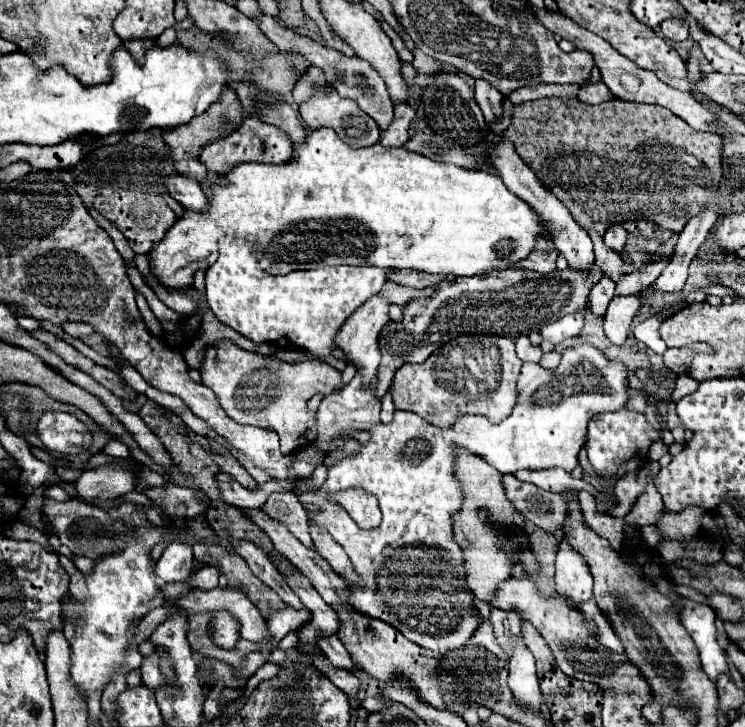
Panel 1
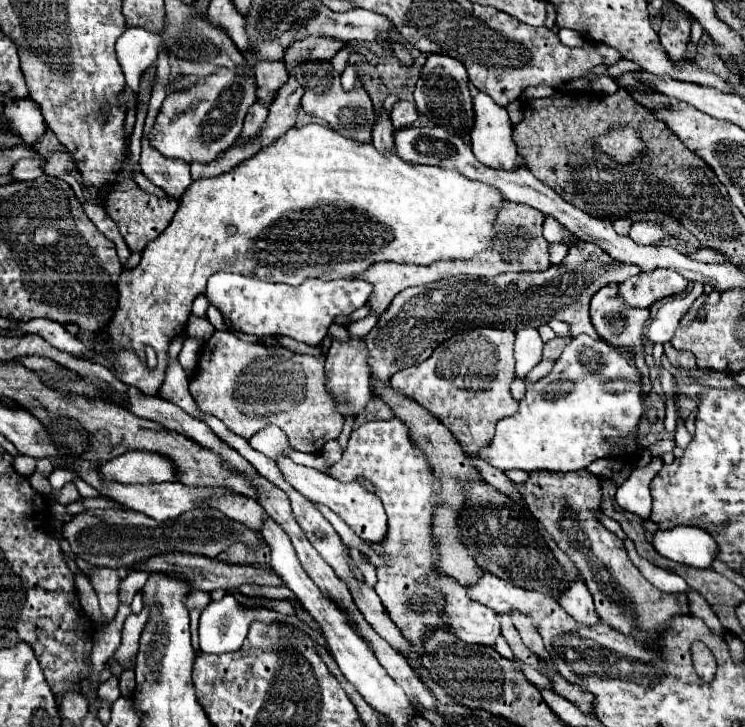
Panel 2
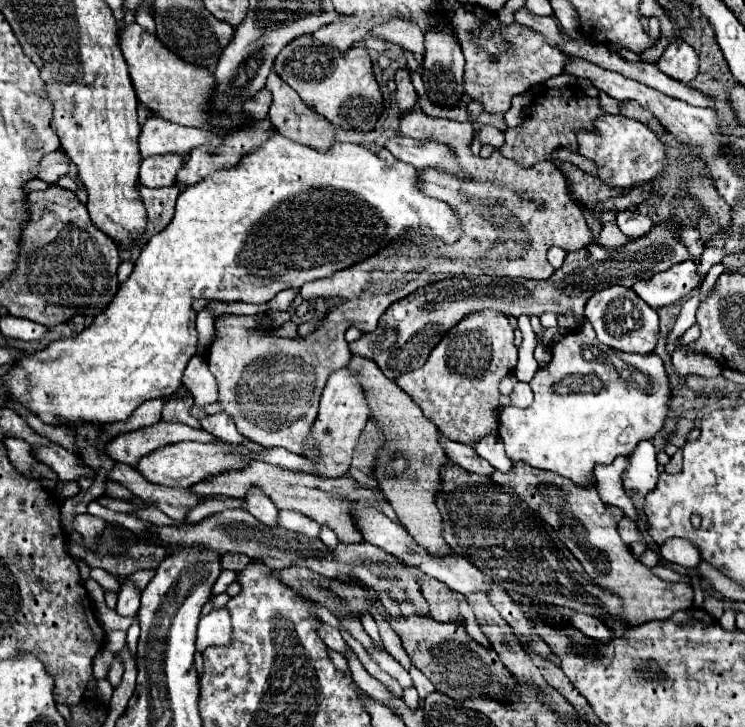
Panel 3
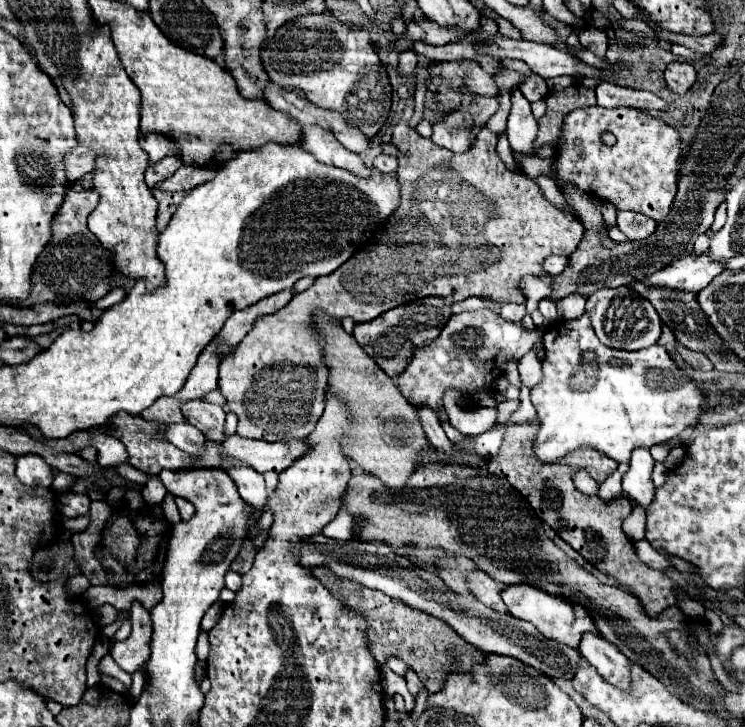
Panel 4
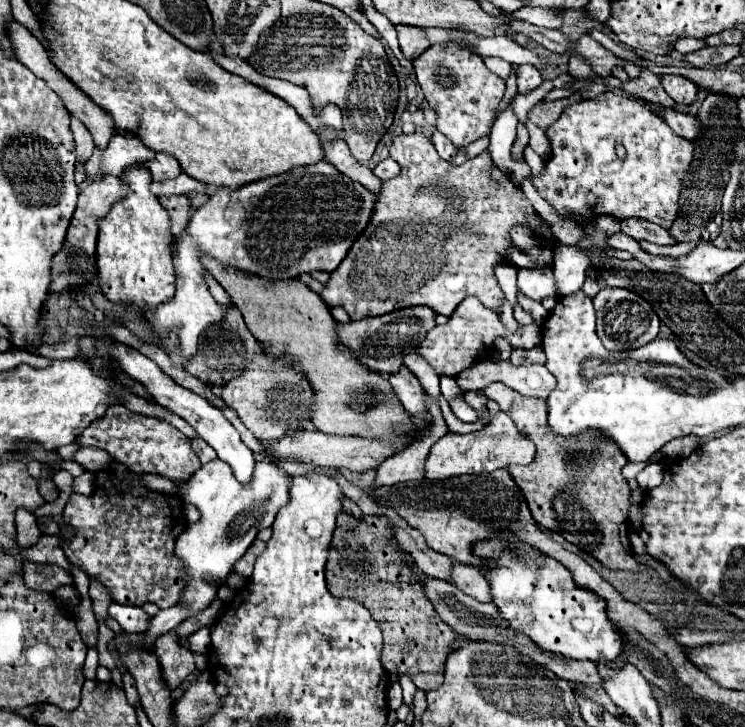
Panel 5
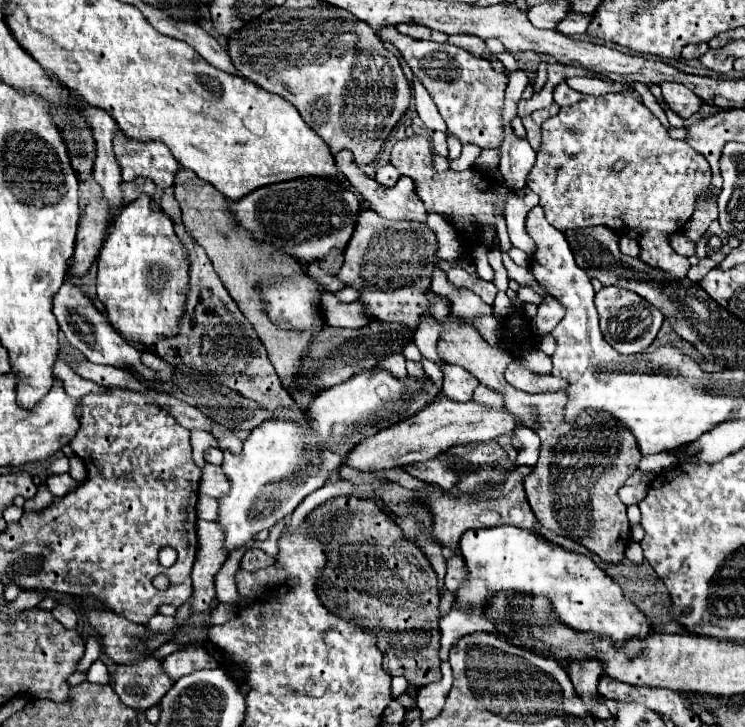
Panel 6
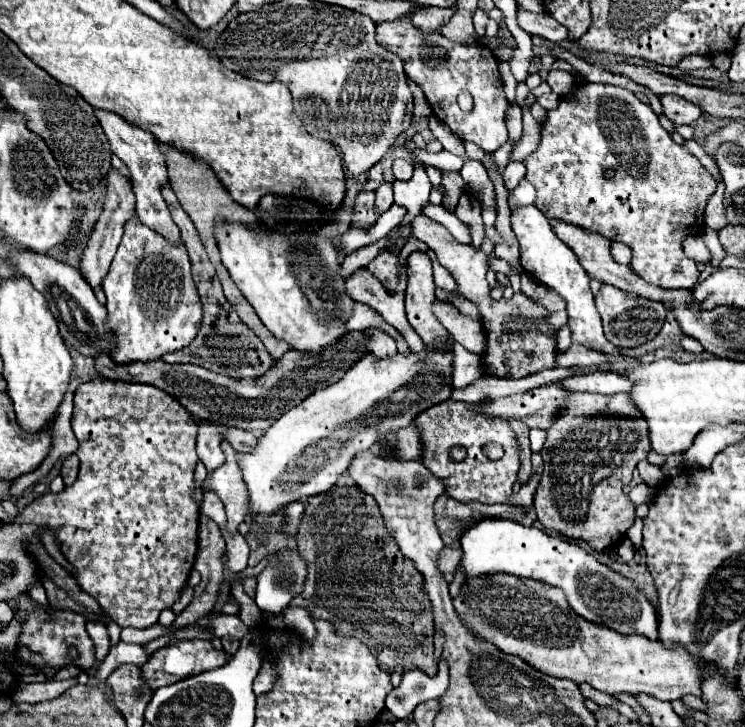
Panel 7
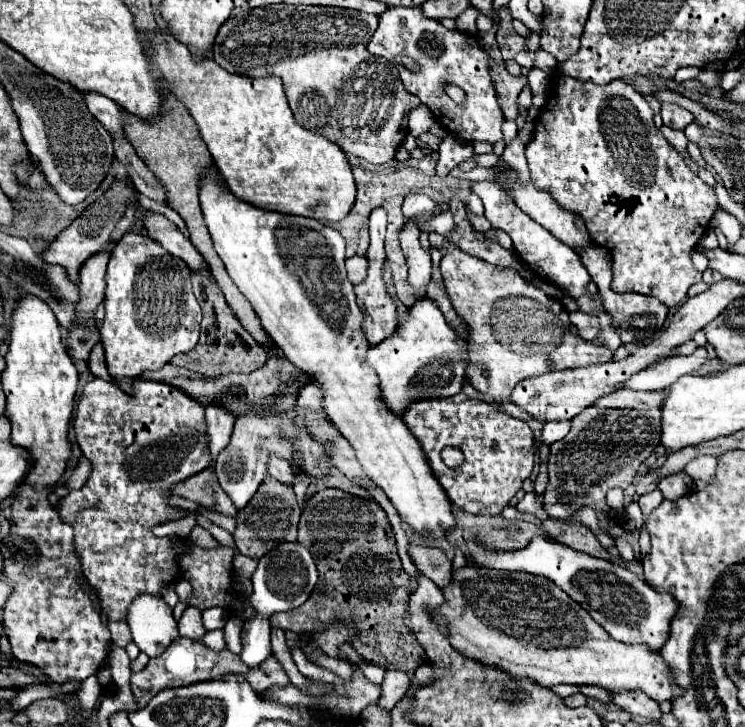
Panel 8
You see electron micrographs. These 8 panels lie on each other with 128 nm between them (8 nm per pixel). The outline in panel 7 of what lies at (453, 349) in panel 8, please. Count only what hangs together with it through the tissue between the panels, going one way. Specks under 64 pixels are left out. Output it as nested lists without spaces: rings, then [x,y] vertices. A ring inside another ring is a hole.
[[[428,348],[420,356],[398,354],[384,360],[368,354],[342,380],[282,414],[250,452],[238,452],[238,466],[248,488],[246,516],[270,516],[290,502],[328,492],[356,454],[370,450],[382,434],[412,424],[420,412],[450,398],[450,362],[450,352],[428,352]]]

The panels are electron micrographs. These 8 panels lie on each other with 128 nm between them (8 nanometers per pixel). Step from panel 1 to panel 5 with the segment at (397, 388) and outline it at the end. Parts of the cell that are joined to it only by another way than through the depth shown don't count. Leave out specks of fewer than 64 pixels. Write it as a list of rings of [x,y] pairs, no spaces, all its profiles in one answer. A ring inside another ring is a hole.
[[[466,298],[460,302],[460,306],[454,310],[454,314],[450,316],[450,322],[444,326],[438,326],[434,330],[430,330],[424,338],[424,342],[418,346],[418,356],[424,358],[436,372],[438,376],[458,376],[464,368],[470,368],[474,362],[478,362],[480,358],[486,358],[496,342],[496,338],[506,338],[510,342],[512,348],[534,348],[542,342],[540,338],[540,326],[536,324],[528,324],[528,326],[520,326],[518,332],[510,332],[500,316],[488,308],[484,308],[480,304],[480,300]]]

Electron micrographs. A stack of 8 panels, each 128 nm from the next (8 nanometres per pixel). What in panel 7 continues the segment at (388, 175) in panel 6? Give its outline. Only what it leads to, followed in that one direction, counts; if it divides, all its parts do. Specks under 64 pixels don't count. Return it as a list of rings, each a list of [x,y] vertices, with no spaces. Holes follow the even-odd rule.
[[[382,182],[376,190],[376,212],[382,214],[392,206],[392,182]]]

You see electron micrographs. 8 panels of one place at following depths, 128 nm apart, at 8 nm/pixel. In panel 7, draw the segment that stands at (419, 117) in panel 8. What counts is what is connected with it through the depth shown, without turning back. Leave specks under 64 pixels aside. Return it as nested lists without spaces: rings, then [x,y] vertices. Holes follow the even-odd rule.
[[[408,80],[408,86],[410,86],[412,96],[414,96],[414,114],[416,114],[416,116],[430,116],[432,110],[430,110],[430,104],[426,102],[424,92],[422,92],[412,80]]]

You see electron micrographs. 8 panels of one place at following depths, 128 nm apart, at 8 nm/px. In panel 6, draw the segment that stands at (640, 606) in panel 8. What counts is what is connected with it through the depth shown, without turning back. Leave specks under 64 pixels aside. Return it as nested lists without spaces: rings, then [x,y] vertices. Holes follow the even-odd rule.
[[[496,526],[490,530],[466,532],[460,540],[460,552],[468,566],[468,582],[456,592],[460,604],[486,606],[496,594],[528,594],[546,596],[552,612],[560,622],[576,632],[594,632],[614,644],[624,644],[632,638],[646,638],[650,632],[648,620],[620,592],[620,586],[606,576],[590,558],[564,550],[538,534],[520,530],[518,526]],[[450,612],[440,620],[440,632],[442,632],[442,646],[440,646],[440,656],[442,660],[448,658],[448,652],[456,640],[460,640],[466,634],[472,632],[496,632],[492,622],[484,614],[472,614],[464,616],[462,612]]]

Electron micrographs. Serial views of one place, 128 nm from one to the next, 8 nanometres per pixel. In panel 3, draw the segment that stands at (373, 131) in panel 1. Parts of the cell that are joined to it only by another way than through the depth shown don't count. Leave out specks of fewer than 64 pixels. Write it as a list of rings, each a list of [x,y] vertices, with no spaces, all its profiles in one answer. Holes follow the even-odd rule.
[[[302,36],[300,40],[292,40],[292,44],[280,52],[274,70],[300,94],[304,104],[338,128],[370,132],[382,114],[382,94],[374,80],[372,62],[364,46],[352,46],[348,52],[336,52],[334,48],[312,44],[312,36]]]

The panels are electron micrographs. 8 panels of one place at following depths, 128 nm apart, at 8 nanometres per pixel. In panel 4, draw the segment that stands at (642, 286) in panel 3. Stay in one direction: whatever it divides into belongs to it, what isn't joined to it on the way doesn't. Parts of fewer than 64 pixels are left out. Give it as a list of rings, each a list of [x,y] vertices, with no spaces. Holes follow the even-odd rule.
[[[706,254],[698,258],[686,256],[684,260],[678,260],[676,264],[670,264],[668,268],[656,272],[656,276],[650,276],[646,280],[646,286],[698,294],[722,270],[724,270],[724,262],[712,262],[706,258]]]

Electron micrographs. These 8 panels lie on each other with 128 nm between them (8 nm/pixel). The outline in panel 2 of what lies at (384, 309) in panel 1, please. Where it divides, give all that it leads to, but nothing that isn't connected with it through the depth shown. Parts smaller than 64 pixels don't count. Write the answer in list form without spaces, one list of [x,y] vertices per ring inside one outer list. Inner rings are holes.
[[[350,336],[348,340],[334,340],[330,350],[326,352],[326,378],[328,378],[328,390],[338,402],[338,410],[342,416],[348,414],[358,414],[364,410],[366,402],[372,398],[372,388],[370,388],[370,376],[372,368],[368,364],[370,350],[364,344],[364,338],[354,338]],[[342,400],[348,402],[348,406],[342,406]]]

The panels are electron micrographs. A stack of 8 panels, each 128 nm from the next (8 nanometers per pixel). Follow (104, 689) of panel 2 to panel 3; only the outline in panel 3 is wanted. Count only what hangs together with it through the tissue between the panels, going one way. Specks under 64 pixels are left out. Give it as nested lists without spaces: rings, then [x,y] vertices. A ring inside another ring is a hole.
[[[114,660],[112,668],[110,668],[110,674],[108,674],[108,682],[112,684],[112,688],[116,688],[122,682],[122,670],[124,670],[122,662],[120,660]]]

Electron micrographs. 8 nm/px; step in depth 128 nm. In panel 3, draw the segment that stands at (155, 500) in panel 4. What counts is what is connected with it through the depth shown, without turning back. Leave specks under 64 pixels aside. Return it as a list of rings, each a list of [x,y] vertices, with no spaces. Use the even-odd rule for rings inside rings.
[[[158,422],[148,428],[140,428],[128,434],[116,436],[108,444],[108,454],[116,462],[124,462],[134,466],[134,462],[144,456],[144,452],[152,452],[152,448],[162,448],[164,444],[174,444],[182,440],[194,440],[194,442],[220,442],[216,436],[212,436],[206,430],[194,430],[184,424],[168,424],[168,422]]]

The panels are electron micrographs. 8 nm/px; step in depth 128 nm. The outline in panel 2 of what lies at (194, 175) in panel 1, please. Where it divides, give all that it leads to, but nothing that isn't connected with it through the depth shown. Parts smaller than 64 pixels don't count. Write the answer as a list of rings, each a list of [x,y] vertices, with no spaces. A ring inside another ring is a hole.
[[[220,68],[216,74],[198,80],[192,92],[168,92],[156,124],[154,132],[150,132],[152,146],[166,158],[184,160],[184,162],[212,162],[220,152],[230,148],[232,140],[240,134],[244,116],[248,108],[256,102],[254,80],[242,78],[242,72],[228,72]]]

